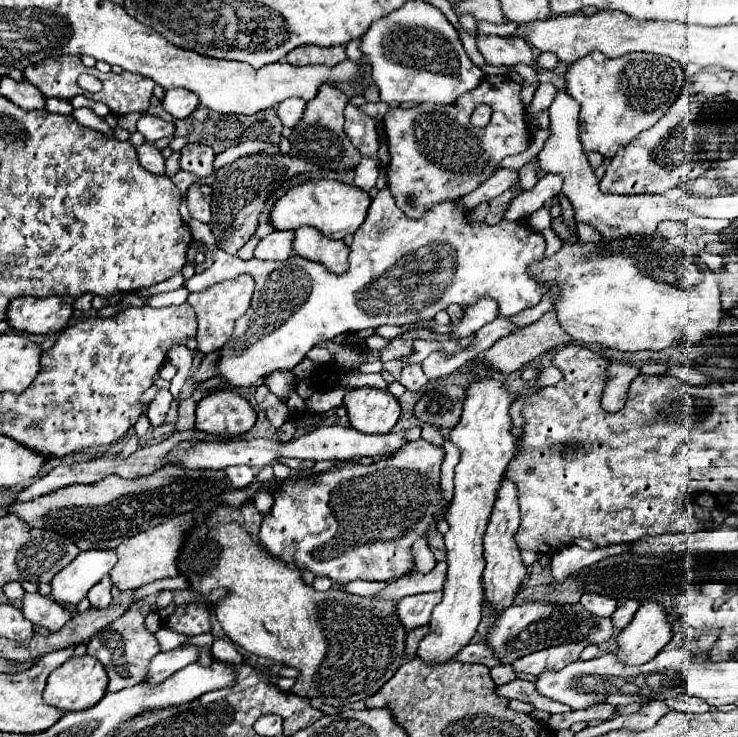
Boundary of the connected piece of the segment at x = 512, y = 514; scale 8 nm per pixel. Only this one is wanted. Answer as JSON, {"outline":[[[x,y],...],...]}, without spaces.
{"outline":[[[502,480],[498,492],[496,492],[496,504],[488,522],[488,530],[484,534],[484,558],[486,558],[486,568],[482,576],[484,584],[484,596],[490,600],[490,608],[494,612],[500,612],[508,608],[516,596],[516,590],[520,582],[526,576],[526,566],[522,564],[520,558],[520,548],[514,540],[516,532],[520,526],[520,506],[518,506],[518,488],[512,480]]]}

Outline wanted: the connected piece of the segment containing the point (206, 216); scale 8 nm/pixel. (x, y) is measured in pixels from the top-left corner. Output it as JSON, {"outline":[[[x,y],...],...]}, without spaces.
{"outline":[[[192,184],[188,188],[188,208],[192,218],[210,224],[212,222],[212,210],[210,210],[210,202],[212,202],[212,190],[210,186],[204,184]]]}

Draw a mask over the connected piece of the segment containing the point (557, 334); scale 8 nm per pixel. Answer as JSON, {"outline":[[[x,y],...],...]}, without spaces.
{"outline":[[[550,310],[538,322],[534,322],[530,326],[524,326],[524,328],[518,328],[514,334],[510,334],[506,338],[500,338],[490,350],[482,352],[478,356],[478,360],[480,362],[486,362],[490,366],[496,366],[502,372],[514,372],[514,370],[520,370],[524,364],[532,362],[542,352],[548,352],[548,350],[554,350],[554,348],[562,348],[562,346],[566,346],[570,342],[572,342],[572,336],[568,336],[568,332],[564,332],[560,328],[560,322],[556,318],[556,312]]]}

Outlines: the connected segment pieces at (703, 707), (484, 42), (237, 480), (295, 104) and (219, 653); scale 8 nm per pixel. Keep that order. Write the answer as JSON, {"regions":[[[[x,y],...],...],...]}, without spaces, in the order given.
{"regions":[[[[686,692],[686,694],[680,694],[680,696],[676,696],[676,698],[668,698],[666,702],[668,702],[670,710],[698,712],[698,714],[702,714],[702,712],[708,712],[708,710],[710,710],[710,708],[708,708],[708,704],[704,704],[704,700],[700,700],[700,698],[692,696],[690,692]]],[[[478,36],[478,50],[492,66],[514,68],[518,64],[536,66],[536,56],[524,40],[504,36]]],[[[230,466],[226,468],[226,474],[234,488],[248,488],[256,480],[254,470],[248,466]]],[[[288,98],[278,106],[278,118],[282,120],[284,126],[294,128],[302,120],[304,108],[306,108],[306,102],[302,102],[300,98]]],[[[225,639],[214,641],[211,648],[212,656],[216,660],[222,660],[233,664],[239,664],[244,661],[244,658],[239,654],[235,645]]]]}

